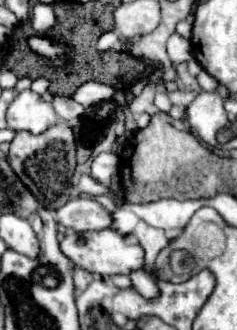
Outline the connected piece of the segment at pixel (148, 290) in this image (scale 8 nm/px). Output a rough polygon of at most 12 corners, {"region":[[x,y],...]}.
{"region":[[146,270],[130,274],[132,288],[146,300],[160,296],[156,278]]}

